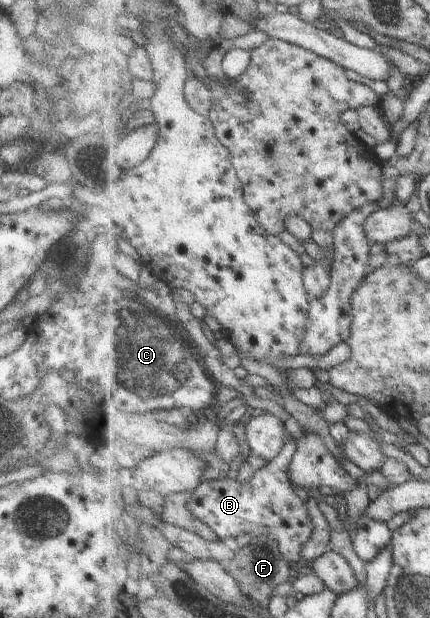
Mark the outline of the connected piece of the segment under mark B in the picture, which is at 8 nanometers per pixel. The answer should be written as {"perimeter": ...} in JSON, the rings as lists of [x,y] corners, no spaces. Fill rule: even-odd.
{"perimeter":[[[287,436],[287,443],[282,452],[264,467],[254,471],[249,481],[238,479],[201,480],[199,486],[183,496],[187,508],[204,523],[207,523],[219,539],[238,537],[248,533],[251,537],[267,535],[278,542],[279,551],[284,559],[300,569],[304,565],[302,545],[312,539],[314,523],[308,515],[306,503],[296,495],[290,485],[287,470],[297,450],[296,439]]]}

